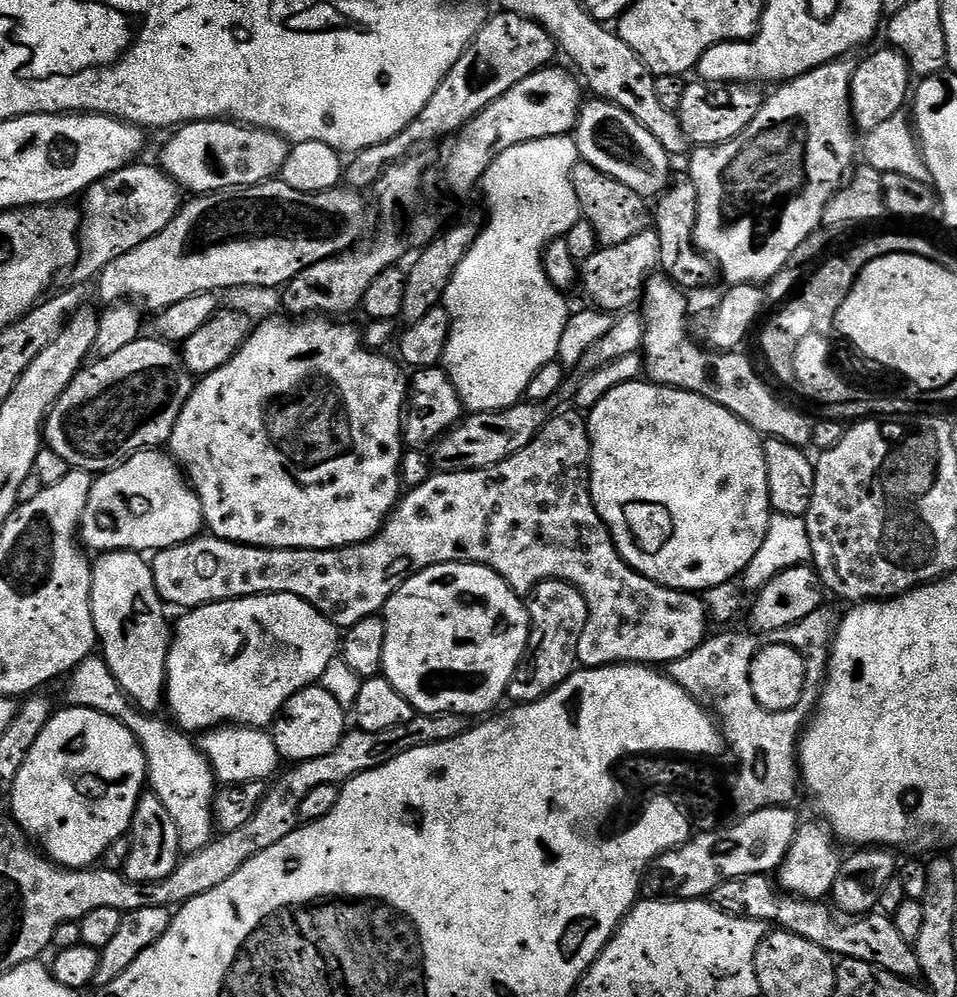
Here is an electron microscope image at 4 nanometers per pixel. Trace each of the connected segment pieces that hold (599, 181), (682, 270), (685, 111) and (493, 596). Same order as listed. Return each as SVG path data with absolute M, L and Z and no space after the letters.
M583 162L576 163L572 168L572 185L574 194L578 194L583 219L588 220L590 226L594 226L601 245L621 244L638 234L649 231L649 201L634 190L630 190L630 186L602 174L602 170Z
M690 182L673 183L654 204L654 230L660 239L660 268L681 289L700 288L718 276L718 268L696 246L696 191Z
M695 83L687 85L678 111L682 130L686 130L686 138L693 145L725 144L754 122L762 103L762 96L755 92L755 87L747 84Z
M439 564L438 566L430 566L426 570L414 574L385 602L382 609L382 619L386 626L382 675L385 680L389 680L392 683L394 690L398 690L398 694L402 694L412 703L412 707L416 709L417 713L425 716L453 712L459 716L475 718L475 716L481 715L480 717L483 717L485 714L491 713L493 711L491 708L500 699L502 701L505 699L508 684L514 678L516 667L520 665L520 661L524 658L524 651L528 648L530 621L528 618L527 603L521 599L518 593L493 568L487 568L481 564Z

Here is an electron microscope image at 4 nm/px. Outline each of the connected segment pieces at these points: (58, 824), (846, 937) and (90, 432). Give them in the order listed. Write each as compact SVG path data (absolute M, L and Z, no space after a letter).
M65 707L63 711L57 711L50 722L46 722L42 734L38 734L38 742L34 742L30 754L26 754L18 778L12 781L11 815L53 864L64 868L91 868L103 861L112 843L129 835L134 810L146 792L148 763L140 743L122 722L89 708Z
M767 875L744 876L722 882L710 893L710 903L731 916L763 920L777 929L798 934L810 942L821 944L837 957L870 962L874 966L890 970L890 974L904 977L905 980L915 981L920 976L915 947L908 944L902 934L898 934L895 919L879 911L870 912L867 916L853 916L845 919L845 924L839 924L835 920L837 917L833 909L827 903L789 895Z
M151 339L130 342L110 358L93 359L80 369L48 412L44 421L47 447L66 458L73 469L108 472L136 452L156 450L171 441L178 414L192 394L194 377L173 345Z

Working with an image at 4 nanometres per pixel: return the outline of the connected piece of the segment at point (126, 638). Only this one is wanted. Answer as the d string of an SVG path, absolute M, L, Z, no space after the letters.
M105 552L103 554L97 555L95 557L96 560L94 560L94 563L92 564L92 621L94 622L94 626L96 627L96 639L99 641L99 643L102 645L104 644L104 649L102 649L102 655L104 657L104 660L107 662L107 664L110 666L110 670L114 674L114 678L118 678L118 682L122 686L122 690L126 695L130 697L133 704L136 705L137 708L140 708L143 710L143 712L147 712L149 714L156 714L159 713L159 708L162 708L162 705L165 703L166 700L166 685L168 683L168 651L172 649L172 634L173 629L170 627L170 620L168 624L168 616L164 611L166 611L166 605L164 603L164 599L160 597L158 594L158 586L154 586L154 574L152 573L152 566L151 563L141 553L138 552Z

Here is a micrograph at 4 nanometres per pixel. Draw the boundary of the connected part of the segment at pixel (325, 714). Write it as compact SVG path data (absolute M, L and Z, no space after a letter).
M323 686L303 688L298 694L291 696L270 728L280 751L281 761L299 762L310 758L322 758L322 754L333 752L346 731L344 716L345 708Z

